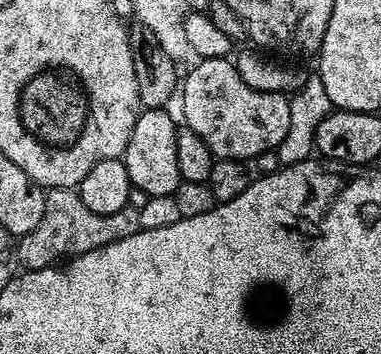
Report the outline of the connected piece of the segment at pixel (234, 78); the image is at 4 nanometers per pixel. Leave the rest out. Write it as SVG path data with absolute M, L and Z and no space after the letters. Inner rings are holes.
M208 58L181 78L180 101L185 128L196 131L215 158L249 162L262 152L277 150L289 127L290 97L284 93L253 90L240 79L233 60Z

